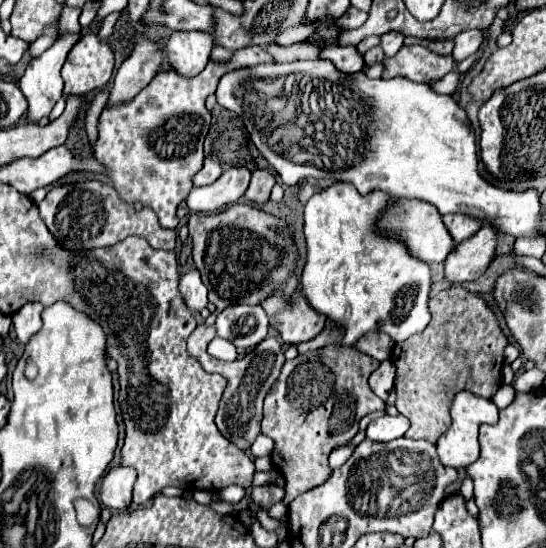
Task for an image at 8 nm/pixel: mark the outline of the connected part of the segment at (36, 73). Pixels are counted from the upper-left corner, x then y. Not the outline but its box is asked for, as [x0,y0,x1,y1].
[20,34,78,123]

